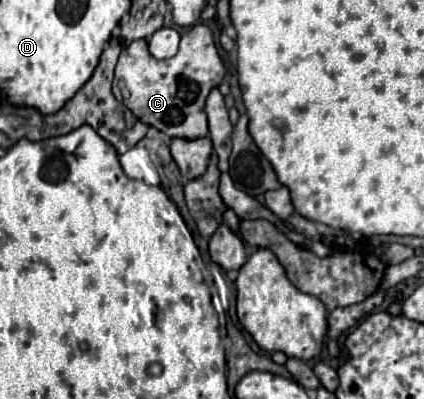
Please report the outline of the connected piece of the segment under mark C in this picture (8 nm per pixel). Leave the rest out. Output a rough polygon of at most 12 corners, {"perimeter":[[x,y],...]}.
{"perimeter":[[207,25],[177,55],[123,49],[113,95],[167,137],[209,131],[203,107],[225,67]]}

